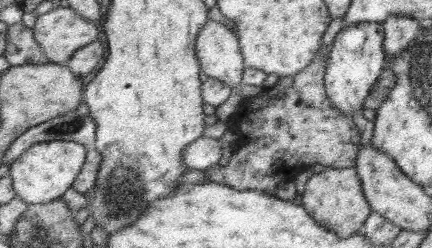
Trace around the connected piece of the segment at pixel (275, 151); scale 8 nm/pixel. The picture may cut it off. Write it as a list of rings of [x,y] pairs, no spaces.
[[[322,45],[316,52],[309,65],[299,70],[297,74],[280,77],[271,88],[263,88],[261,92],[252,97],[244,98],[240,102],[238,110],[229,117],[230,128],[238,134],[238,149],[232,153],[227,167],[217,164],[209,167],[204,173],[209,182],[226,184],[237,190],[259,191],[267,196],[273,196],[277,183],[288,181],[287,177],[275,177],[275,175],[287,175],[293,169],[299,169],[299,165],[305,169],[314,163],[324,168],[349,168],[354,167],[354,159],[359,145],[359,132],[351,118],[342,116],[326,96],[324,90],[324,67]]]

